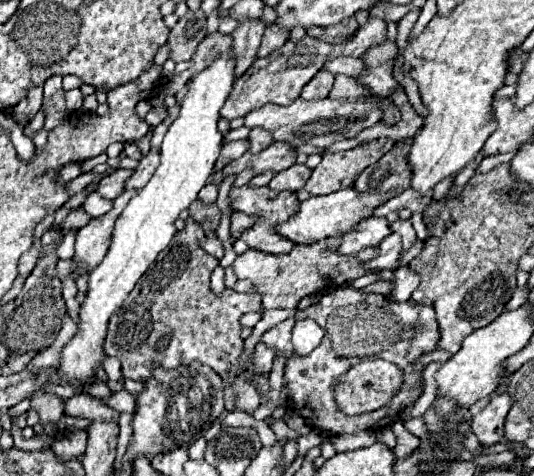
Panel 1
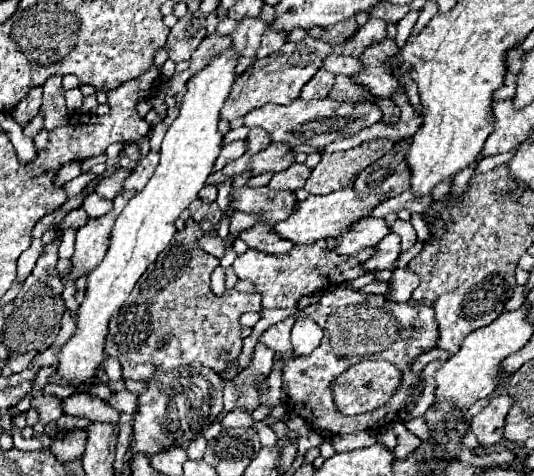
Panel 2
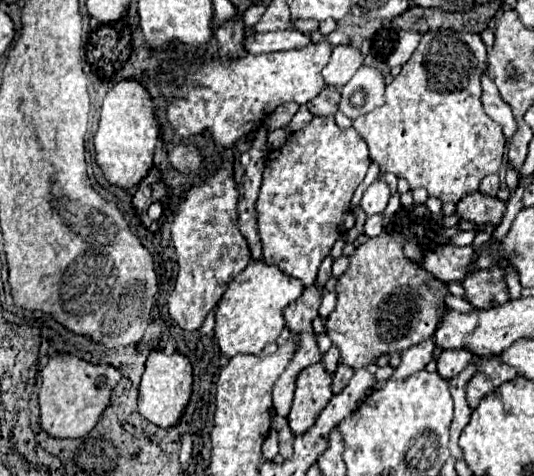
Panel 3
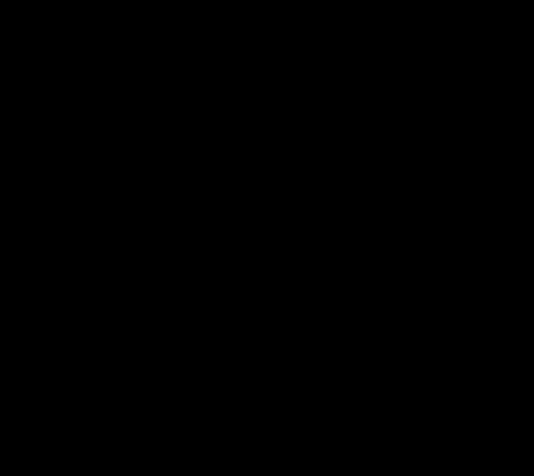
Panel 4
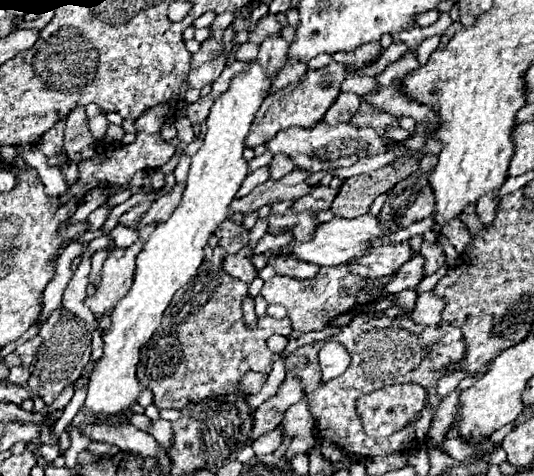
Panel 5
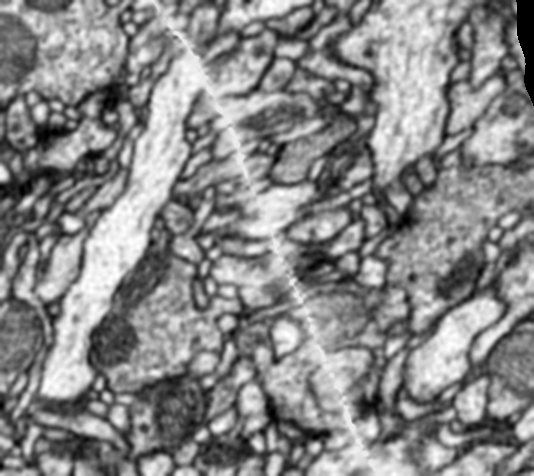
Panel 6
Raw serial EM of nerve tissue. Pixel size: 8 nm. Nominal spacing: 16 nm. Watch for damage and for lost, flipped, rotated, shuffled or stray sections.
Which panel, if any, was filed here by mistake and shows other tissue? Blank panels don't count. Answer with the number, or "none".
3

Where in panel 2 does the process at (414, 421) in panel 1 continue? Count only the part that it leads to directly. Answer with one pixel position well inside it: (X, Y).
(417, 426)

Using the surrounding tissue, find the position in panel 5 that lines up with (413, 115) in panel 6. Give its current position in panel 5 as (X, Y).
(476, 155)

